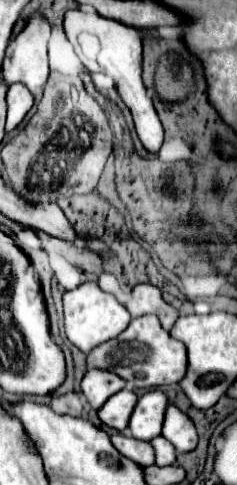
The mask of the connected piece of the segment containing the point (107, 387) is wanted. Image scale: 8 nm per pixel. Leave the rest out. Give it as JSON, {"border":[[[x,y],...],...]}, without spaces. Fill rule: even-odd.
{"border":[[[88,369],[88,373],[82,379],[82,393],[86,395],[88,403],[94,409],[100,409],[114,393],[122,391],[124,387],[126,387],[124,379],[104,369]]]}

